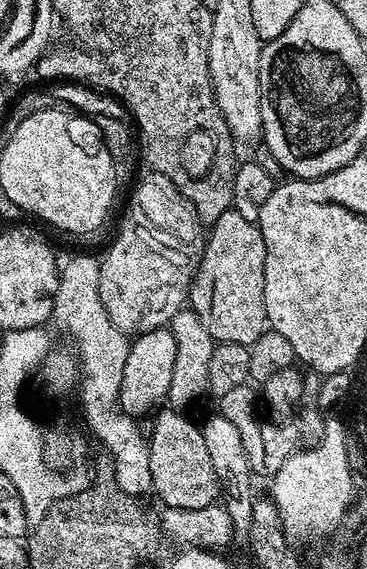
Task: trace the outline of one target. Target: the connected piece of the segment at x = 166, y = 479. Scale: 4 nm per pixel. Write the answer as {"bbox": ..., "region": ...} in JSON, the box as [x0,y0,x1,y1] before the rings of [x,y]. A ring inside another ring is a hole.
{"bbox":[147,409,222,510],"region":[[[160,409],[155,412],[152,435],[147,436],[150,449],[150,477],[152,491],[161,499],[165,508],[180,510],[206,509],[222,495],[222,482],[212,460],[212,451],[204,435],[187,419],[187,414],[176,409]]]}

